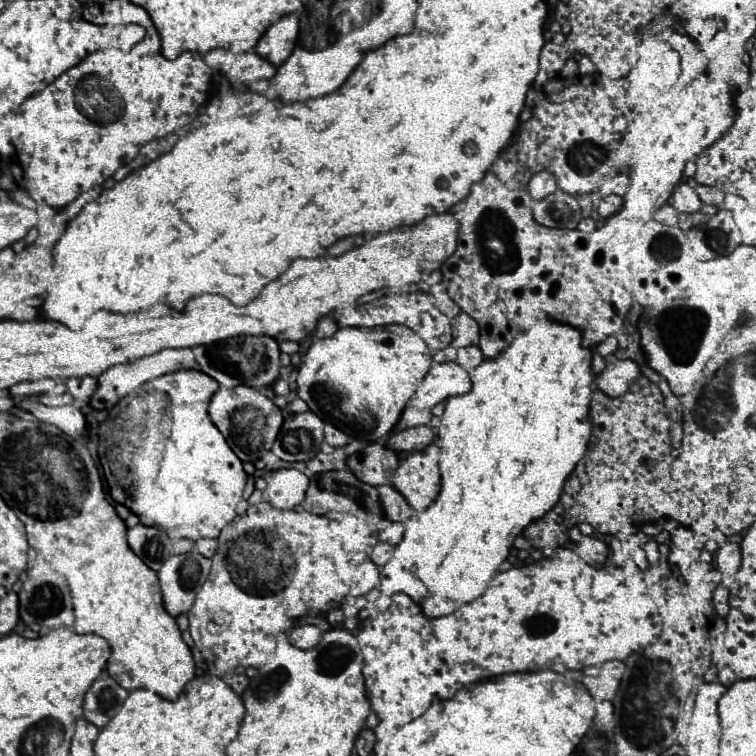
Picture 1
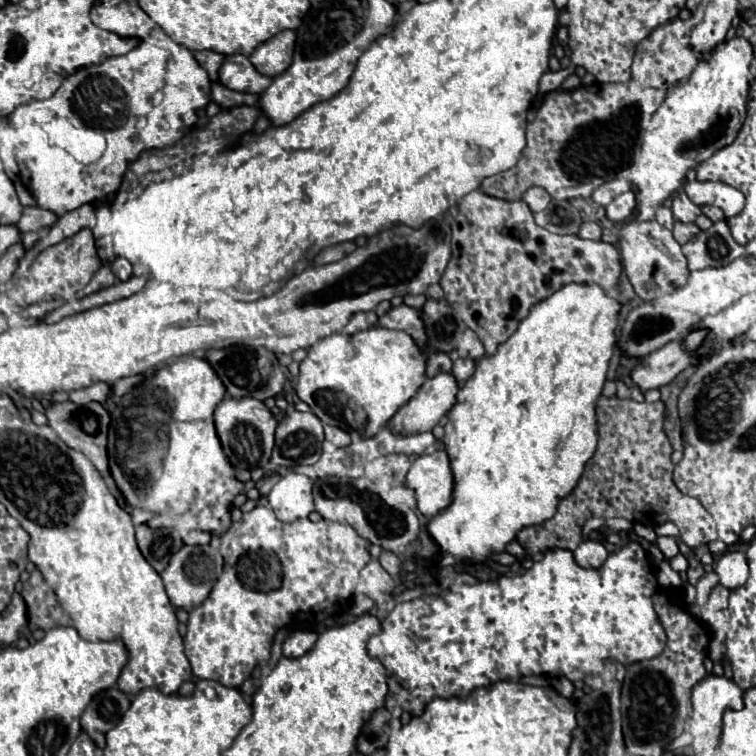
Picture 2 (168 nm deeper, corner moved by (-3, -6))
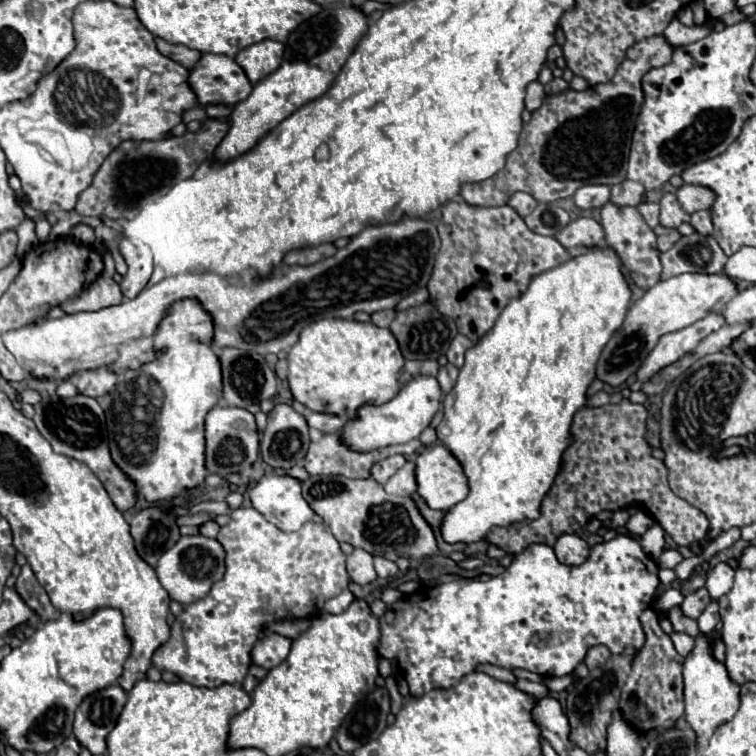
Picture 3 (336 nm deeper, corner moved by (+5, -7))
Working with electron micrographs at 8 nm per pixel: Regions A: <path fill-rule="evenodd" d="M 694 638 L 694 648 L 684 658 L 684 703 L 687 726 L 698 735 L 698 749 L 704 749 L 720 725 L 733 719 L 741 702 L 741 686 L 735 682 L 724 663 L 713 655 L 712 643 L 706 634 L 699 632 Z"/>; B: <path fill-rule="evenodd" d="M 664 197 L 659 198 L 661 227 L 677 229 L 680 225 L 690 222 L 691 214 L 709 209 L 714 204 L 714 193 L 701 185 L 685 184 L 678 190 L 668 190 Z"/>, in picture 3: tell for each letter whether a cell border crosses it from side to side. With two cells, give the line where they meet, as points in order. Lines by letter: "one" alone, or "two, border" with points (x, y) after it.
A: one
B: two, border (674, 190), (678, 203), (690, 214)

